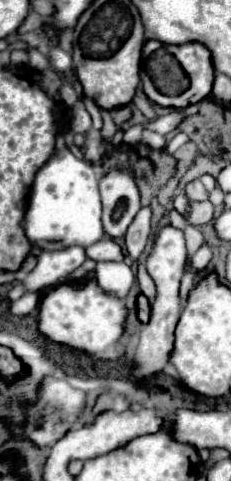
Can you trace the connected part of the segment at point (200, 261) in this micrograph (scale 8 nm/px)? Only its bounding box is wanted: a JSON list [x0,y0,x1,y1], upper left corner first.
[192,245,212,271]

